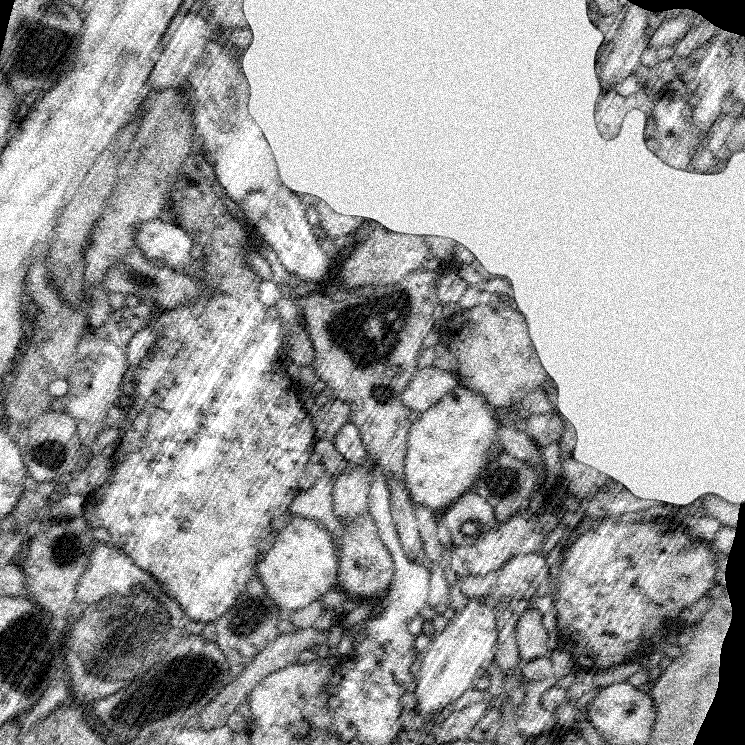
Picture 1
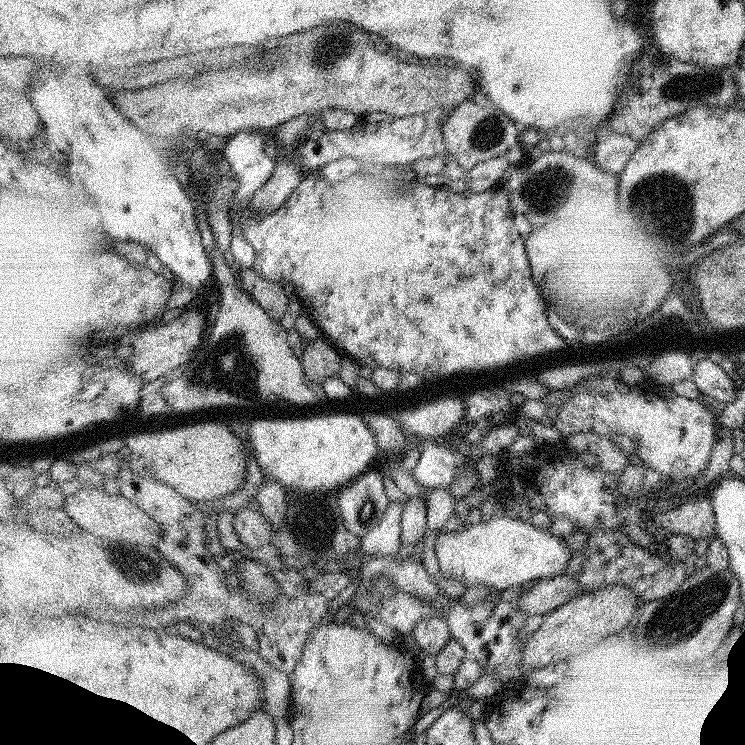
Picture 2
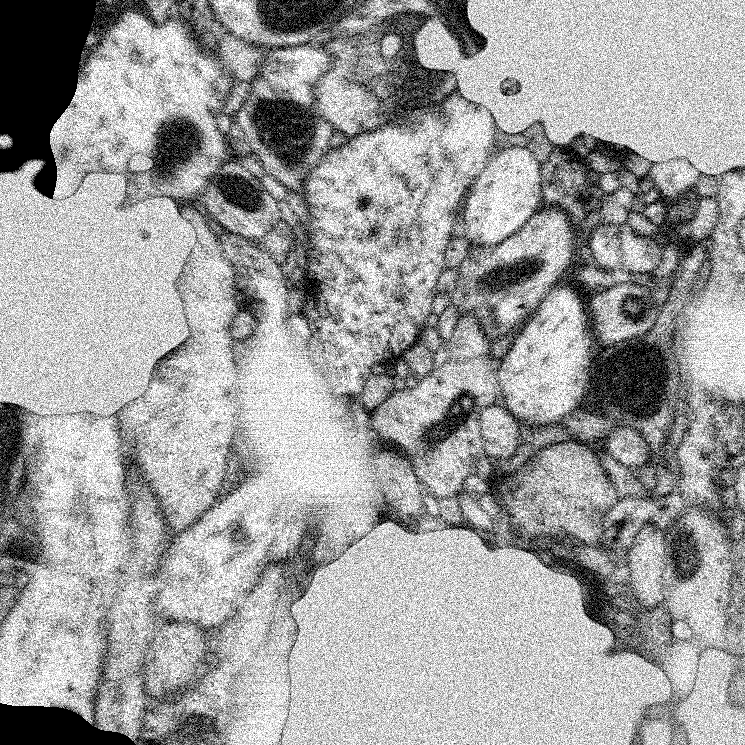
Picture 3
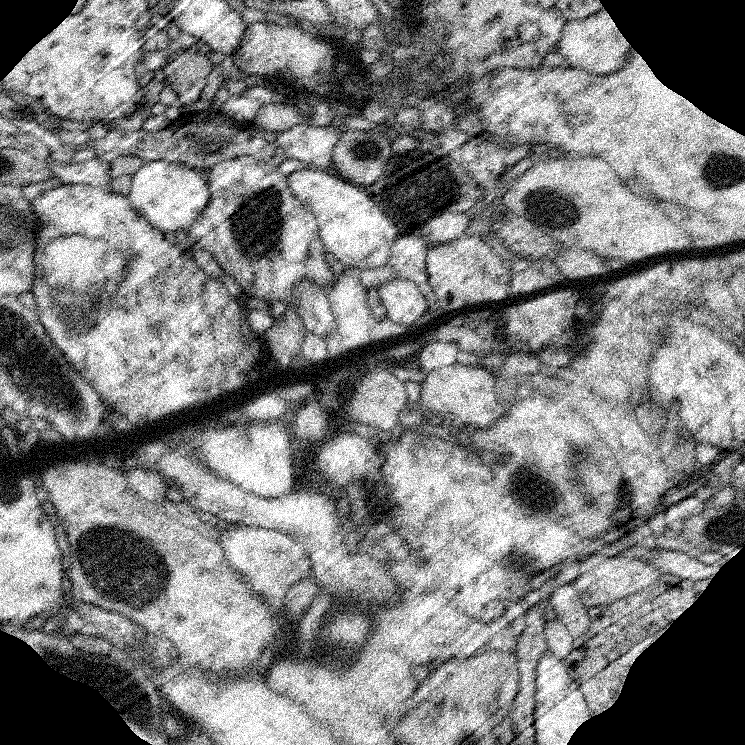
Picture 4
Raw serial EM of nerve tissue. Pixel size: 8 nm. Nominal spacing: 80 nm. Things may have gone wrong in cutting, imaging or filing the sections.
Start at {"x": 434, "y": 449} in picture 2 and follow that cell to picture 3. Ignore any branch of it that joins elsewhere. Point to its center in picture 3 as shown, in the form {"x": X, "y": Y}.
{"x": 604, "y": 236}

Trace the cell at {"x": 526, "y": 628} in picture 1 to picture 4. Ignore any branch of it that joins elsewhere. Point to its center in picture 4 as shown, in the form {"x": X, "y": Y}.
{"x": 350, "y": 8}

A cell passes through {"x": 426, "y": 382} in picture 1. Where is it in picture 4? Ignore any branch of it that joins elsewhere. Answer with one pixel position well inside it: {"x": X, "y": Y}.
{"x": 400, "y": 299}

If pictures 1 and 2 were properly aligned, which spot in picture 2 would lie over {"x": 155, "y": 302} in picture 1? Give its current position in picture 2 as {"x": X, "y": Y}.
{"x": 305, "y": 157}

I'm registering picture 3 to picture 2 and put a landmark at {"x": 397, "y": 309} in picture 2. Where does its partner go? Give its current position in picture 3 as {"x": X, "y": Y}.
{"x": 400, "y": 278}

